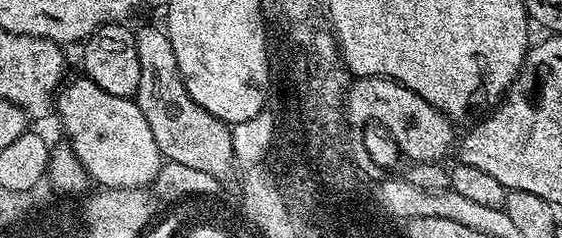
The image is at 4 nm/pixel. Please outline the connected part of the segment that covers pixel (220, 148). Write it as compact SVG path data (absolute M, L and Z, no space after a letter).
M160 24L138 28L135 47L139 50L139 87L135 100L139 111L143 111L143 119L151 126L151 135L155 135L162 158L206 171L211 176L217 173L217 159L225 169L231 168L233 161L235 165L232 128L203 111L203 107L187 95L187 87L179 75L179 63L175 63L175 47L171 47L164 28Z

